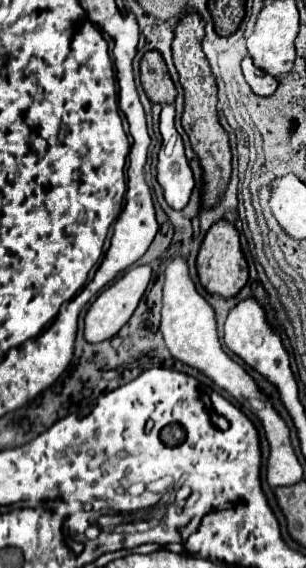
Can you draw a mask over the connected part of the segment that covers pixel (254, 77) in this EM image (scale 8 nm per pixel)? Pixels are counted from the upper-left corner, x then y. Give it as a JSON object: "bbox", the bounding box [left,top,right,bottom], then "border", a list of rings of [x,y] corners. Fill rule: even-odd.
{"bbox":[241,55,277,97],"border":[[[249,55],[243,59],[241,69],[243,69],[243,75],[245,75],[245,79],[247,79],[247,83],[255,95],[261,95],[261,97],[273,95],[273,91],[277,89],[277,79],[271,77],[269,73],[257,69]]]}

